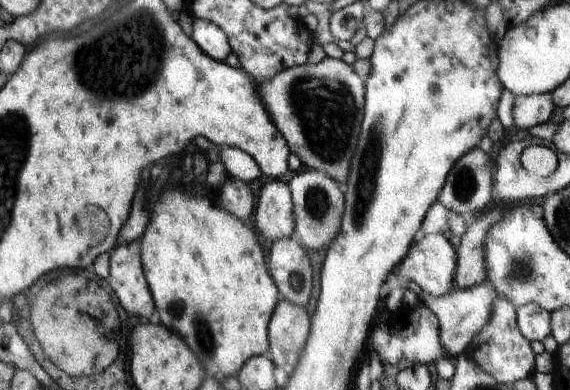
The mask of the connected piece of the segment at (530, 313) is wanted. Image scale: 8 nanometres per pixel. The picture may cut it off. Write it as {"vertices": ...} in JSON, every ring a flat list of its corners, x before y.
{"vertices":[[530,303,515,310,518,329,528,341,542,341,551,334,551,312,540,307,540,304]]}

